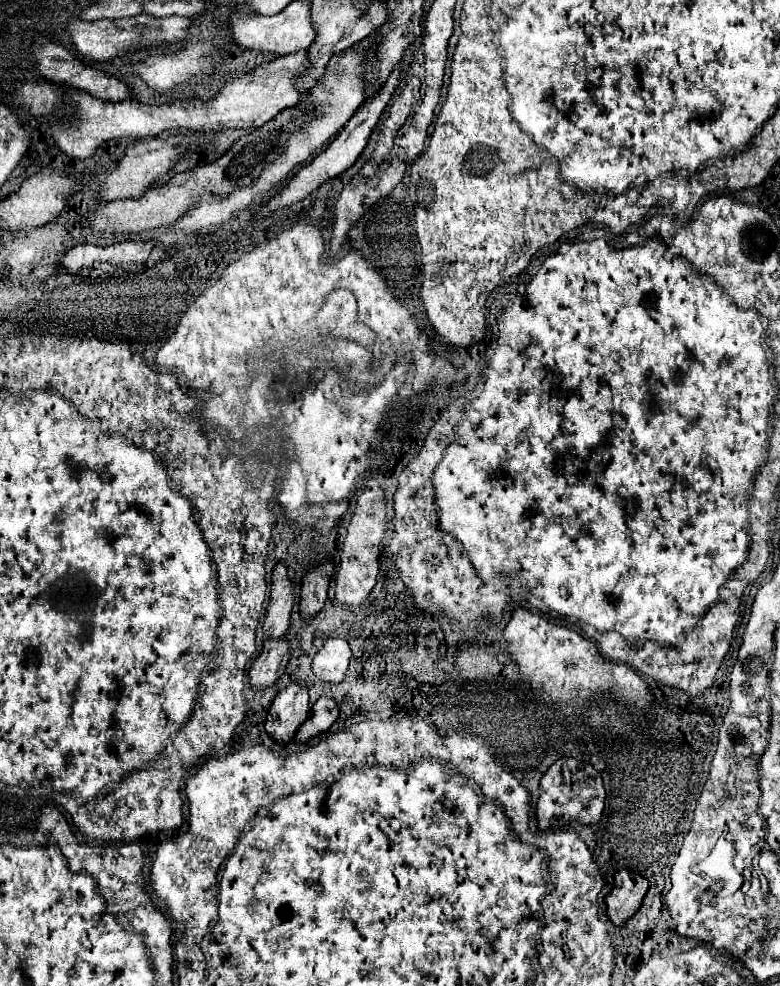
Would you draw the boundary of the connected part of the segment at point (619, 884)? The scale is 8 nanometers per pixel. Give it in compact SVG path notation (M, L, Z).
M619 869L615 873L615 887L605 897L607 903L607 915L615 925L623 925L639 907L649 889L649 881L631 871L631 869Z

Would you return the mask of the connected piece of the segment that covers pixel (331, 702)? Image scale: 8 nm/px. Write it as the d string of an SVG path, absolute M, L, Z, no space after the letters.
M319 697L313 707L311 713L307 717L307 721L299 727L295 741L307 741L319 733L325 733L325 729L329 729L333 725L333 721L339 717L339 707L335 703L335 699L331 697Z

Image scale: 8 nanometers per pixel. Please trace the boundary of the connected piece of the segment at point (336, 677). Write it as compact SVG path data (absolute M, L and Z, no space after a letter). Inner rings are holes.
M329 637L313 659L313 673L327 683L341 683L351 661L349 643L341 637Z

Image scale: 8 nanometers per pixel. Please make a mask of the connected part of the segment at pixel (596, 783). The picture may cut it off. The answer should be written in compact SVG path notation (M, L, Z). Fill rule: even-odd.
M561 757L557 759L541 779L537 799L537 821L539 829L557 829L571 821L593 825L601 819L605 807L605 789L599 771L579 759Z

